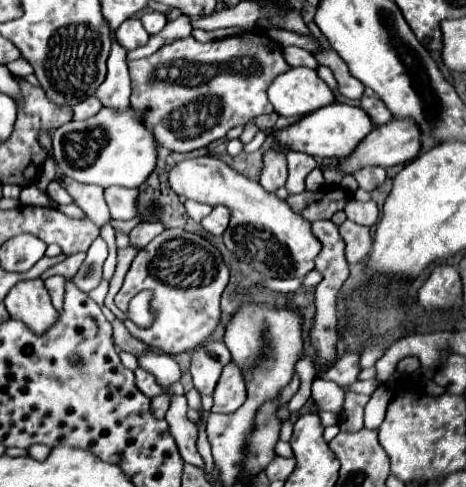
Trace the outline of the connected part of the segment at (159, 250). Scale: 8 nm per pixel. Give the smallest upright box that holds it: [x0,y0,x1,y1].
[115,229,229,355]

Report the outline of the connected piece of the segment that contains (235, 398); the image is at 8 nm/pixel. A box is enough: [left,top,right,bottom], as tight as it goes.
[211,361,247,413]

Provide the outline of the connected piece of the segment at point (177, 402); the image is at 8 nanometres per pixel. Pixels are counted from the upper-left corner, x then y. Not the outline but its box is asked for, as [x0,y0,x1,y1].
[167,395,205,469]

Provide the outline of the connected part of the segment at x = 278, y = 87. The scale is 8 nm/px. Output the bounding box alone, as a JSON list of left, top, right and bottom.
[267,67,335,117]

